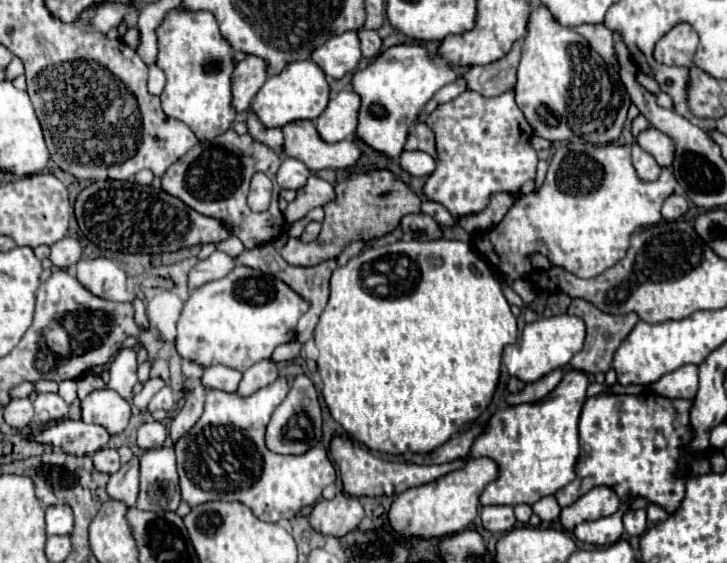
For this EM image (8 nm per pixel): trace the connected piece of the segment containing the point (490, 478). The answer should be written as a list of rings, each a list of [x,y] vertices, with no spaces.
[[[467,457],[467,467],[455,469],[431,483],[409,487],[403,491],[389,509],[389,523],[401,535],[415,535],[421,539],[445,537],[469,527],[469,523],[477,517],[479,495],[485,485],[493,483],[499,477],[499,467],[489,457]]]

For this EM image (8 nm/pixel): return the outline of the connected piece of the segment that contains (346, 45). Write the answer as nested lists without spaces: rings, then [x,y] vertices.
[[[357,31],[331,37],[325,45],[313,51],[311,59],[333,79],[341,79],[349,71],[355,71],[361,61],[361,41]]]

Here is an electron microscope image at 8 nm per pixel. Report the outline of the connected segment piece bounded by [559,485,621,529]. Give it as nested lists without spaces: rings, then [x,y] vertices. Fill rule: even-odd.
[[[601,485],[601,487],[591,489],[587,495],[583,495],[573,505],[565,507],[561,511],[559,519],[565,529],[575,529],[583,521],[609,517],[609,515],[617,513],[619,507],[621,507],[621,501],[617,497],[617,493],[611,487]]]

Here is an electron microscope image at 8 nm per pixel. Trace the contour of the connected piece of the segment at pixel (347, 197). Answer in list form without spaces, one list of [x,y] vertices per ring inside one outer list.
[[[371,171],[371,173],[353,173],[345,183],[335,187],[337,199],[327,203],[323,231],[311,243],[301,243],[299,239],[291,237],[289,243],[281,249],[281,257],[291,265],[317,265],[327,259],[337,259],[339,253],[353,241],[379,239],[385,233],[393,231],[401,217],[407,213],[421,211],[421,199],[391,171]]]

